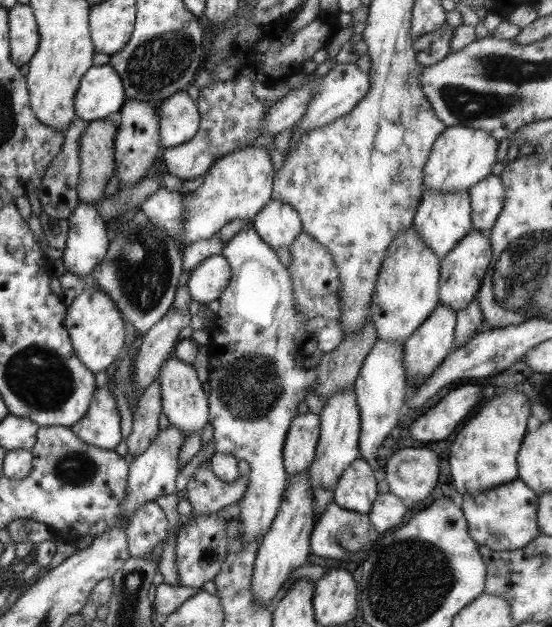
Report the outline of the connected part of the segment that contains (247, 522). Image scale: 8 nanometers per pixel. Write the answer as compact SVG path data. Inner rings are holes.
M254 228L240 230L223 244L221 256L228 262L231 277L226 289L218 298L219 309L215 312L210 329L209 343L212 352L224 354L209 358L207 383L207 407L209 425L212 427L214 453L231 454L237 461L245 460L249 466L247 485L237 500L236 519L239 520L239 542L248 544L263 536L270 529L278 512L287 487L287 474L283 467L283 446L290 423L298 414L298 403L316 383L316 367L322 355L316 334L304 330L305 318L297 313L292 296L289 272L282 266L272 248L258 237Z

